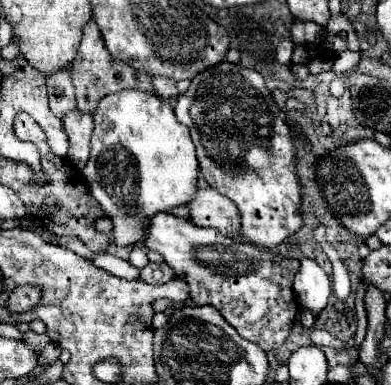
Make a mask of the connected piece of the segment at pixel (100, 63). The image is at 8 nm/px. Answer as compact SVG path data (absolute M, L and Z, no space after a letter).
M93 19L83 29L83 41L79 45L79 53L77 53L77 57L73 61L73 67L71 67L71 79L73 79L75 91L77 91L77 111L87 113L87 115L95 113L95 107L97 107L99 99L103 99L105 95L111 95L115 91L141 89L141 91L157 95L155 89L153 89L153 83L151 83L151 75L147 75L143 71L139 73L131 65L111 57L111 53L107 51L105 43L103 43L101 31L99 31L99 27Z

